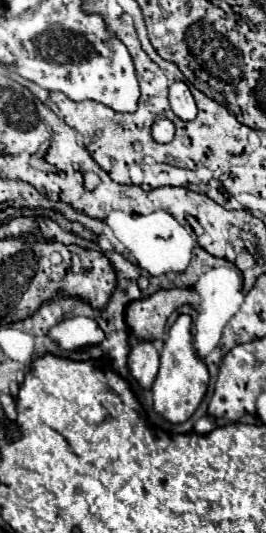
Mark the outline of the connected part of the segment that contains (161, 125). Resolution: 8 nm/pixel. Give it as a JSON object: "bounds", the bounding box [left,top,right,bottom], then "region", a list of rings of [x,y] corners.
{"bounds":[151,118,175,144],"region":[[[159,118],[159,120],[151,126],[151,134],[153,134],[155,142],[165,144],[165,142],[171,142],[171,140],[173,140],[173,136],[175,136],[175,128],[173,128],[171,120],[167,120],[167,118]]]}

